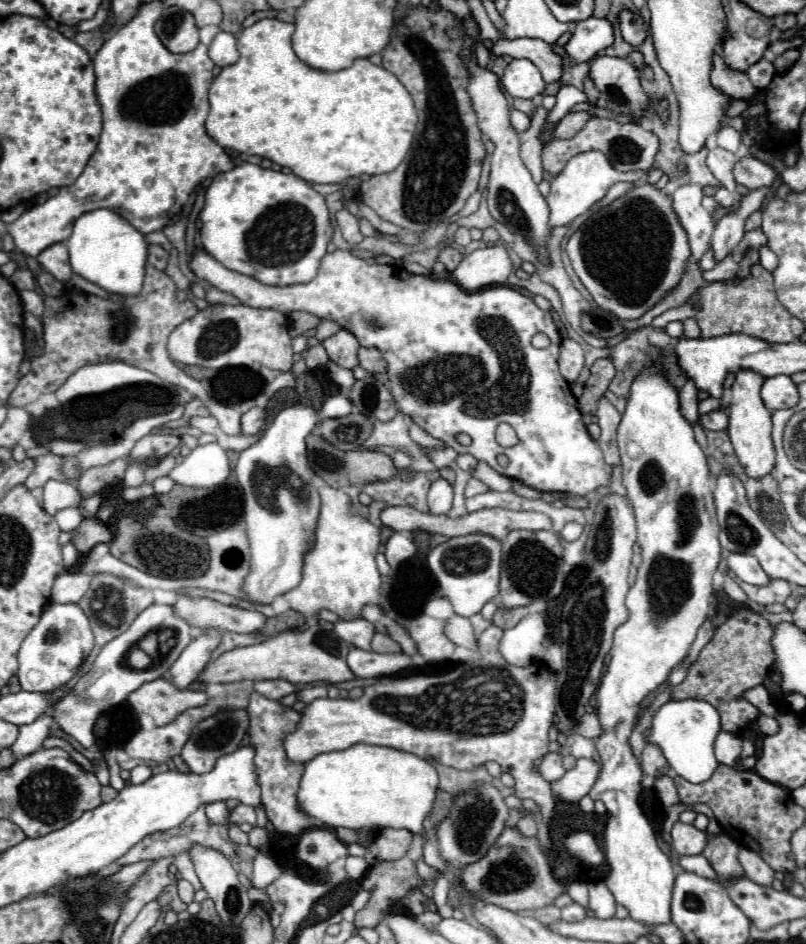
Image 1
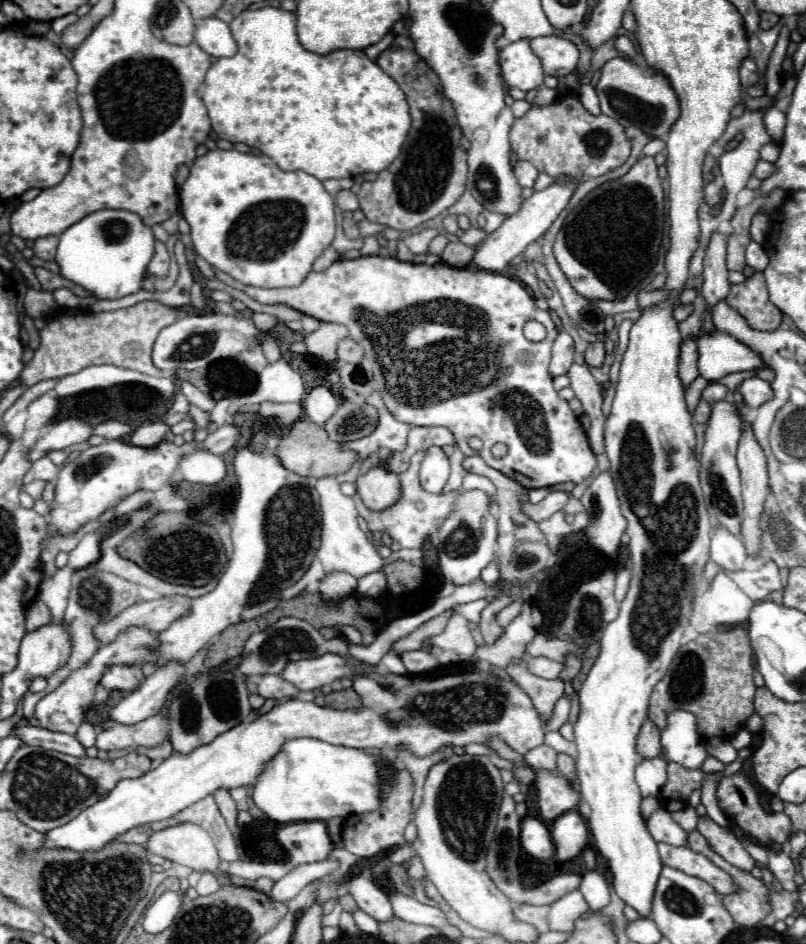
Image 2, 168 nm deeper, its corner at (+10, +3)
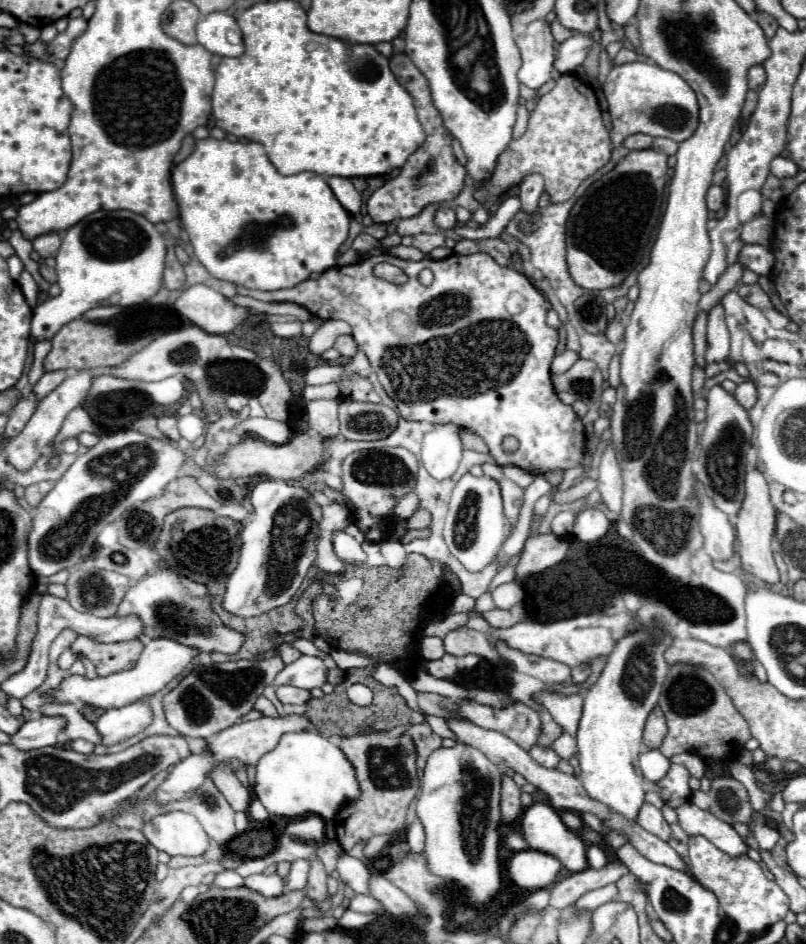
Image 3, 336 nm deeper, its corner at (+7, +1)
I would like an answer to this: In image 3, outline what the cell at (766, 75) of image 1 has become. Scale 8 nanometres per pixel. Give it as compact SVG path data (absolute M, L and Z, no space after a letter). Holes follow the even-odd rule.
M754 65L750 71L748 71L748 85L750 89L758 91L766 81L766 73L764 73L764 67L762 65Z

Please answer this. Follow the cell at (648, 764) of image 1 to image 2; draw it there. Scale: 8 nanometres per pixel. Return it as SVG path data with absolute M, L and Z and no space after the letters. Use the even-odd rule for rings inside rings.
M647 719L639 731L637 737L637 753L641 757L657 757L661 753L661 741L659 741L659 729L657 725Z

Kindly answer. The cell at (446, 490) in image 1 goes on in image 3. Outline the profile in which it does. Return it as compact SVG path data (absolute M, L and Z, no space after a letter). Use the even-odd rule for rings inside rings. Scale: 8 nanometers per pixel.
M448 423L448 425L434 425L422 441L422 465L426 471L438 479L450 479L458 463L462 459L462 443L460 443L460 427Z

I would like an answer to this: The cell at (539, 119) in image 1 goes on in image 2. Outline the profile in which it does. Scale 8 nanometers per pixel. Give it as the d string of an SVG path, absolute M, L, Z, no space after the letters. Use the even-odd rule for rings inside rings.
M517 161L515 163L515 177L517 177L521 187L533 189L537 175L539 175L539 171L531 163L527 163L527 161Z

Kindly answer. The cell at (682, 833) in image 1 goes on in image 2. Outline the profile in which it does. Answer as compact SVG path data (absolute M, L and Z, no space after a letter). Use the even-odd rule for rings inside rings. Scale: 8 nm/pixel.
M657 809L647 819L647 831L655 841L663 841L669 845L685 845L687 833L673 821L671 813L667 809Z

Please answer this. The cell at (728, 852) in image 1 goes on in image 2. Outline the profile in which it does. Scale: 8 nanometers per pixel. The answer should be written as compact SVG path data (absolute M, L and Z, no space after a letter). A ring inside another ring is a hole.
M685 807L685 809L677 811L677 813L673 813L671 817L673 817L675 821L679 821L679 825L681 825L685 831L693 831L693 829L697 827L697 819L699 819L693 807Z

